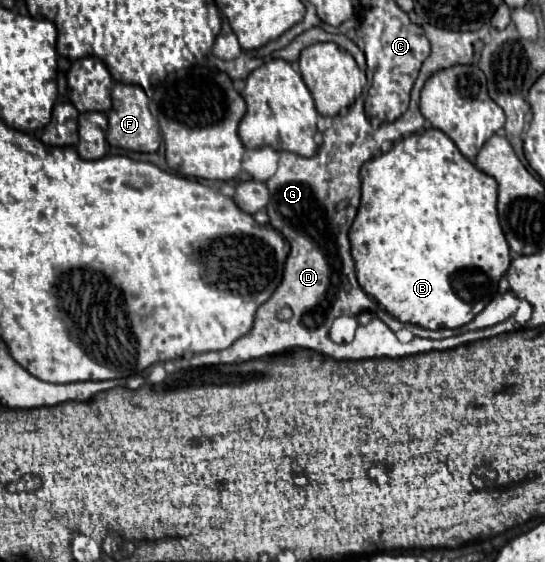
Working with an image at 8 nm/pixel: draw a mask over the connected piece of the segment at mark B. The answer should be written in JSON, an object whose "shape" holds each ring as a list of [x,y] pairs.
{"shape":[[[429,128],[421,134],[411,134],[403,140],[399,140],[387,154],[377,156],[375,160],[369,160],[361,168],[361,184],[363,184],[363,194],[361,194],[361,206],[355,216],[355,222],[349,232],[351,240],[351,254],[355,260],[355,274],[359,286],[373,296],[393,318],[405,324],[417,324],[429,330],[439,330],[439,328],[461,328],[463,324],[471,322],[495,296],[497,296],[497,284],[501,276],[507,272],[511,264],[511,250],[505,240],[505,234],[499,224],[497,216],[497,182],[487,176],[485,172],[477,170],[453,144],[449,136],[445,136],[441,130]]]}

